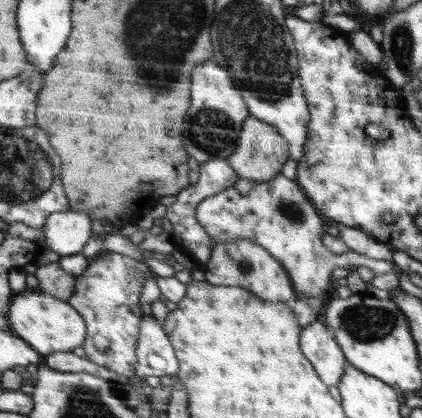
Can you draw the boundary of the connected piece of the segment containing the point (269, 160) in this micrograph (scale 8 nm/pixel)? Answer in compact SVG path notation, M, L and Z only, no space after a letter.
M249 116L243 124L243 133L239 134L239 144L235 152L227 159L230 167L238 174L239 178L246 178L254 182L266 182L280 176L284 162L288 160L287 139L276 130L275 126L258 118Z

